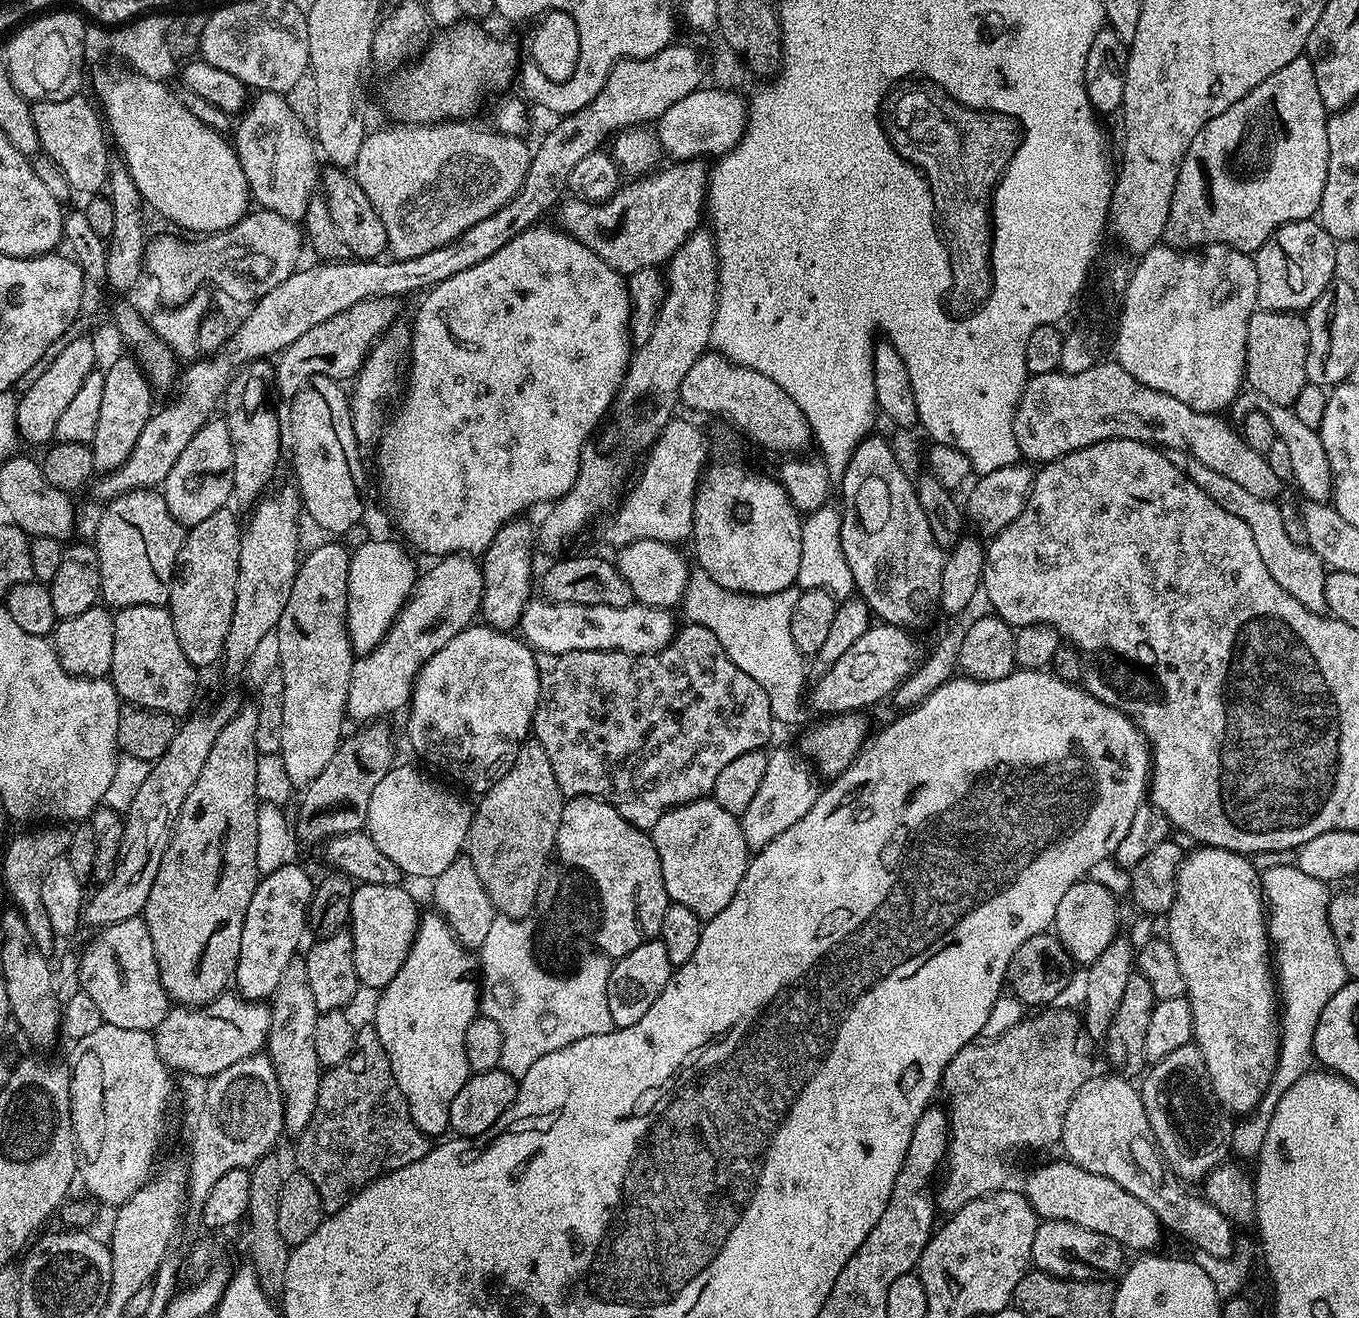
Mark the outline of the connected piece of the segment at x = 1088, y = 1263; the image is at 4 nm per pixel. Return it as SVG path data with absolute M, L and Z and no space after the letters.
M1046 1220L1037 1223L1032 1263L1039 1271L1049 1272L1051 1276L1061 1276L1063 1280L1112 1278L1112 1275L1115 1277L1125 1267L1124 1256L1125 1248L1114 1238L1098 1234L1098 1230L1090 1230L1086 1226L1078 1226L1065 1220Z

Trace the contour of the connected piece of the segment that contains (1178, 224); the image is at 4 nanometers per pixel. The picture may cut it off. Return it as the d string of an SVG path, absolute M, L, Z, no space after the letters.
M1307 55L1294 58L1266 82L1254 86L1246 98L1234 102L1230 110L1210 118L1198 138L1190 142L1178 172L1170 218L1166 218L1163 243L1170 248L1199 250L1206 244L1229 244L1240 252L1254 254L1283 224L1311 220L1319 213L1322 190L1326 190L1328 143L1326 126L1329 113L1314 82L1314 66Z

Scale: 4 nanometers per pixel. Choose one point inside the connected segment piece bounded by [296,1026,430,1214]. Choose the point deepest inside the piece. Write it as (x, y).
(361, 1129)

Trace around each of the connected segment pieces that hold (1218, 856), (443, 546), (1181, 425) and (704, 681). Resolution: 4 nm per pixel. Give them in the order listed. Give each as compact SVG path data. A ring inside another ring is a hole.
M1196 846L1193 847L1193 852L1189 851L1185 855L1184 860L1180 863L1180 869L1176 875L1176 897L1172 903L1172 909L1166 914L1166 921L1168 920L1168 933L1166 933L1166 939L1168 945L1174 950L1174 958L1178 958L1178 967L1182 970L1182 978L1184 979L1184 991L1186 993L1186 999L1189 1006L1192 1008L1192 1035L1194 1037L1194 1043L1202 1050L1202 1058L1206 1062L1206 1070L1208 1071L1208 1081L1212 1083L1212 1095L1217 1104L1229 1114L1251 1114L1256 1111L1260 1100L1264 1096L1265 1090L1270 1086L1270 1082L1274 1078L1274 1070L1276 1069L1276 1063L1278 1062L1278 1054L1280 1053L1280 1022L1278 1019L1278 980L1274 975L1274 960L1270 955L1270 941L1268 939L1268 921L1266 919L1266 901L1264 899L1264 891L1260 888L1261 873L1256 872L1256 868L1251 864L1247 855L1239 852L1231 852L1225 848L1209 848L1207 846Z
M537 222L518 234L518 238L506 242L498 254L490 254L486 262L478 262L478 266L470 266L470 270L462 270L462 274L454 274L446 278L446 282L427 289L424 298L416 312L416 326L410 330L412 359L410 375L406 381L406 395L396 417L387 421L378 440L380 484L384 487L384 500L397 526L413 549L416 547L420 552L429 552L432 558L482 554L490 542L494 542L494 534L498 534L502 526L525 515L529 511L527 508L535 504L547 505L559 500L570 491L580 476L580 455L584 445L593 439L594 433L608 415L616 392L628 373L628 364L634 351L632 332L628 329L632 317L628 281L621 273L606 266L606 262L602 262L594 250L590 250L563 228L551 228L548 222Z
M1096 362L1092 368L1080 374L1068 374L1060 370L1032 376L1024 386L1024 393L1016 407L1014 418L1014 436L1019 446L1019 455L1025 461L1037 460L1037 465L1049 464L1052 460L1062 458L1074 450L1082 450L1091 444L1103 440L1137 440L1143 444L1159 446L1173 452L1189 452L1202 466L1210 466L1210 470L1218 470L1218 474L1230 478L1242 489L1254 494L1255 497L1275 499L1283 481L1271 470L1267 457L1244 440L1243 435L1228 426L1218 414L1211 412L1195 412L1186 406L1186 402L1178 402L1170 394L1162 394L1134 378L1118 363L1101 364Z
M685 623L662 650L650 654L631 656L628 652L598 650L574 650L566 654L536 652L536 665L540 679L540 701L532 719L532 732L542 750L546 750L546 758L550 758L550 766L554 769L554 776L558 778L558 786L564 791L565 797L593 796L614 806L614 810L618 810L618 814L622 814L622 818L626 818L626 822L630 822L635 828L650 830L669 808L707 797L714 781L718 779L718 773L729 762L734 762L734 758L741 754L761 751L765 747L764 743L772 736L774 721L766 690L758 686L758 682L750 678L750 674L738 670L738 666L730 662L730 654L722 650L722 642L718 642L717 636L701 624Z

